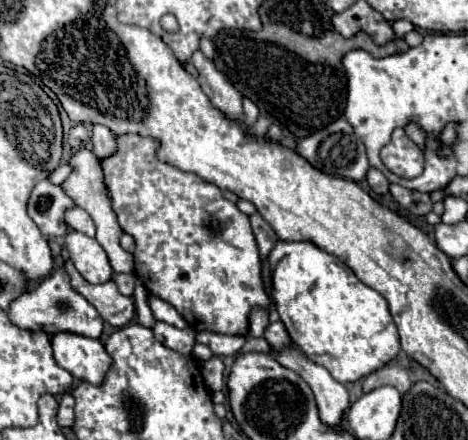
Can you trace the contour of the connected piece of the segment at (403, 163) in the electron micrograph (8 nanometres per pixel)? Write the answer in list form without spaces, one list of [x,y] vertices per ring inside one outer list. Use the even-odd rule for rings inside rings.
[[[396,129],[392,133],[392,145],[388,145],[386,151],[380,153],[380,159],[394,175],[406,179],[414,179],[416,175],[420,175],[424,165],[424,155],[420,147],[410,141],[404,129]]]

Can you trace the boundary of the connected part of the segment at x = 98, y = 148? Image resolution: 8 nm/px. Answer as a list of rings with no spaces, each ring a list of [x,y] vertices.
[[[94,125],[92,127],[92,151],[94,155],[102,161],[102,157],[110,157],[110,153],[114,153],[116,145],[114,145],[114,135],[110,129],[106,129],[104,125]]]

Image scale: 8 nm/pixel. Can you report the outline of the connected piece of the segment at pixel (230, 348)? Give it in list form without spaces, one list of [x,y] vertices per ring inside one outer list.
[[[212,331],[196,333],[196,343],[210,347],[214,355],[238,355],[244,341],[246,341],[244,337],[228,337],[228,335],[220,335]]]

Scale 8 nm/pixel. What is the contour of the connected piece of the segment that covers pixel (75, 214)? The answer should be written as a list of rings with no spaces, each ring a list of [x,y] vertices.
[[[74,207],[74,209],[68,209],[66,211],[66,223],[72,229],[76,229],[76,231],[88,235],[88,237],[94,237],[96,235],[96,227],[94,227],[92,217],[84,209],[80,209],[80,207]]]

